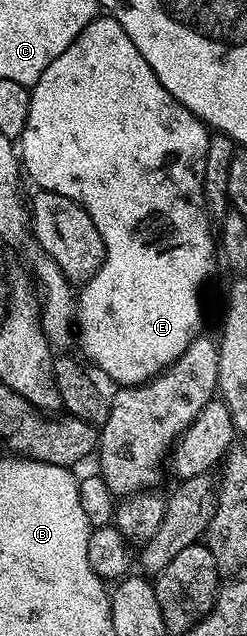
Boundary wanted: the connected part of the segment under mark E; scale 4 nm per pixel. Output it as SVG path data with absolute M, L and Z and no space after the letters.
M97 17L74 37L74 41L42 73L40 80L30 88L30 113L26 117L26 129L18 140L18 158L23 170L37 184L41 191L62 193L62 197L70 197L98 225L98 233L102 233L104 242L104 264L91 281L83 284L78 291L78 343L84 346L88 359L104 375L109 375L116 385L134 387L137 383L147 383L171 367L173 361L182 355L184 350L192 344L192 340L201 334L200 322L204 319L204 307L200 304L200 290L208 279L216 259L218 263L218 243L214 238L214 231L210 226L208 212L204 210L204 170L206 169L206 153L210 138L209 128L190 109L186 109L173 95L158 81L154 69L146 65L146 57L138 53L138 45L126 37L122 25L111 17Z

